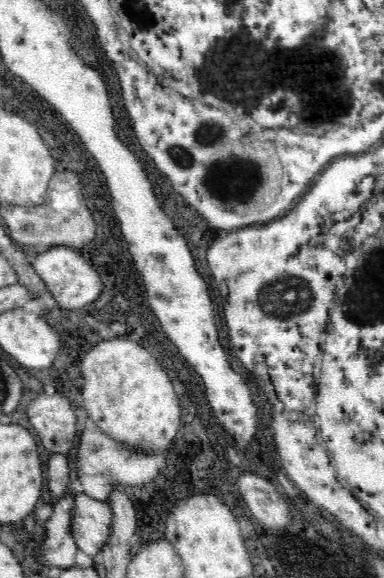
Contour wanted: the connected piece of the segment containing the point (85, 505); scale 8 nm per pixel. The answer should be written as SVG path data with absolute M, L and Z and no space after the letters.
M84 493L76 494L71 533L79 550L93 557L109 540L112 533L113 511L106 501Z

